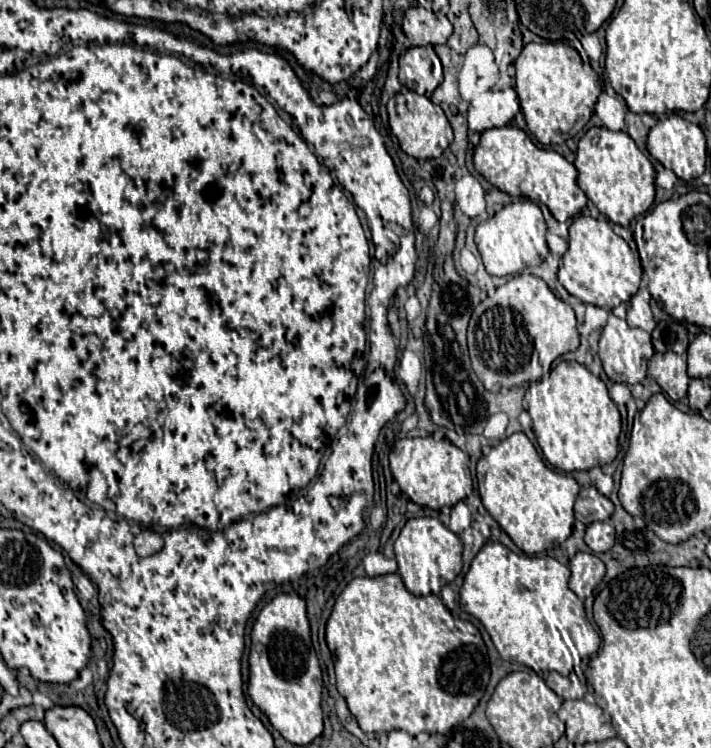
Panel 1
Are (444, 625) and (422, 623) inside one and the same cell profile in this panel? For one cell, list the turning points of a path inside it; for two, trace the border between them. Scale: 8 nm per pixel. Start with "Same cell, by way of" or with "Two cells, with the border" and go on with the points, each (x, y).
Same cell, by way of (429, 631)

